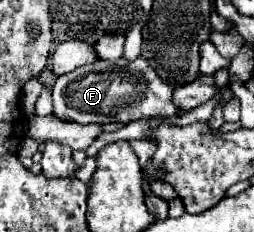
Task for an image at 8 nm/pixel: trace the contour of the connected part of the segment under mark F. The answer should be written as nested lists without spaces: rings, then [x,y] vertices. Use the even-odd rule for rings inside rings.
[[[146,59],[126,61],[94,61],[90,65],[78,67],[66,75],[60,75],[52,87],[54,115],[60,119],[72,119],[80,125],[86,123],[130,123],[136,119],[154,119],[154,117],[176,117],[182,111],[172,107],[172,89],[164,83],[154,67]],[[118,105],[118,113],[116,113]]]

